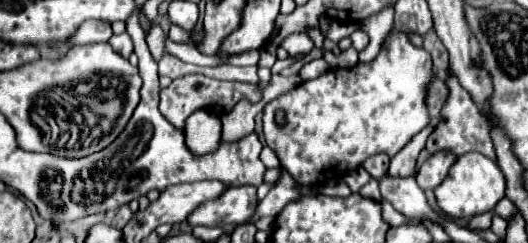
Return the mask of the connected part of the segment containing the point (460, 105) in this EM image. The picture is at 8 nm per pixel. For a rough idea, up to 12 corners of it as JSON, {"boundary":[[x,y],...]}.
{"boundary":[[453,73],[445,121],[427,139],[429,153],[479,151],[495,159],[491,123]]}

